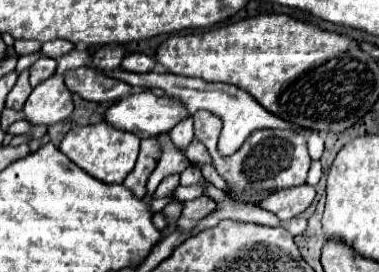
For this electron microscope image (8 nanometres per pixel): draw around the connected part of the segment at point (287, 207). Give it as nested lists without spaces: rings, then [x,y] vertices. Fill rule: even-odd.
[[[300,184],[300,186],[282,188],[282,190],[268,194],[264,200],[258,202],[258,206],[276,214],[280,220],[290,220],[294,216],[300,216],[312,204],[314,194],[316,192],[314,192],[312,186]],[[302,206],[304,206],[304,210],[302,210]]]

